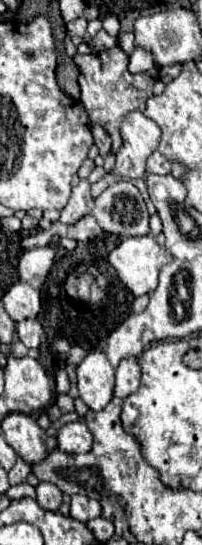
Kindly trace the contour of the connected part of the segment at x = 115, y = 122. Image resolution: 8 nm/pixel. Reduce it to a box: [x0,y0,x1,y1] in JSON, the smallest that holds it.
[75,47,157,153]

